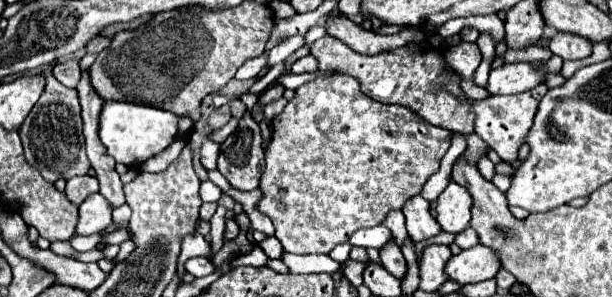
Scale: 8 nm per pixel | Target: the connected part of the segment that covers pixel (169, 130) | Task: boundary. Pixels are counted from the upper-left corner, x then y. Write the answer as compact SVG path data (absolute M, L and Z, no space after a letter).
M104 101L102 111L98 115L98 137L100 143L106 147L106 153L114 157L116 163L124 163L128 167L138 167L150 157L164 151L178 133L178 117L170 111L138 105L138 103L124 103L124 101Z

